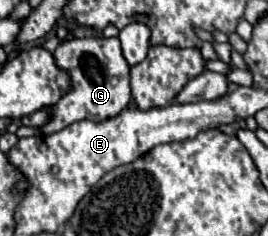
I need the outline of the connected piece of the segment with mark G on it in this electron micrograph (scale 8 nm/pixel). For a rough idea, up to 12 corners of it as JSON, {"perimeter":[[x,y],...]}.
{"perimeter":[[82,37],[54,51],[72,91],[44,133],[104,121],[132,99],[118,37]]}

